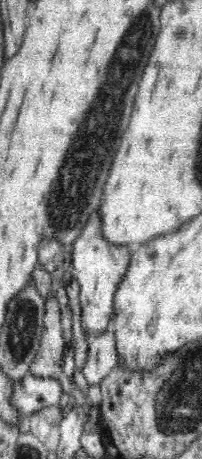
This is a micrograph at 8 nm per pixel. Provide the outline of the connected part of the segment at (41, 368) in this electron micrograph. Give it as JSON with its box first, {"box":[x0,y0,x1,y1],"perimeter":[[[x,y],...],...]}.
{"box":[29,294,82,403],"perimeter":[[[50,294],[45,299],[40,347],[30,365],[29,377],[31,379],[55,377],[61,383],[64,393],[70,393],[78,403],[82,403],[82,395],[78,387],[62,370],[65,348],[66,342],[64,342],[62,320],[60,320],[60,302],[56,300],[55,294]]]}

